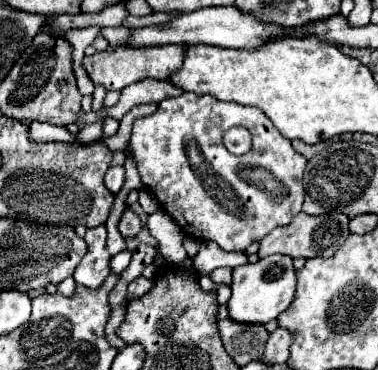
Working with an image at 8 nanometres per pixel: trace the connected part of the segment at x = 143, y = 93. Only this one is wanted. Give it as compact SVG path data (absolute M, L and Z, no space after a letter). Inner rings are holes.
M144 79L144 81L136 81L128 87L124 87L120 91L120 101L114 107L102 107L100 111L92 111L88 115L84 115L86 121L94 123L98 117L112 117L116 121L120 121L132 107L142 105L142 103L160 103L162 99L168 97L178 97L184 91L176 85L172 85L170 79L166 81L158 81L158 79Z

